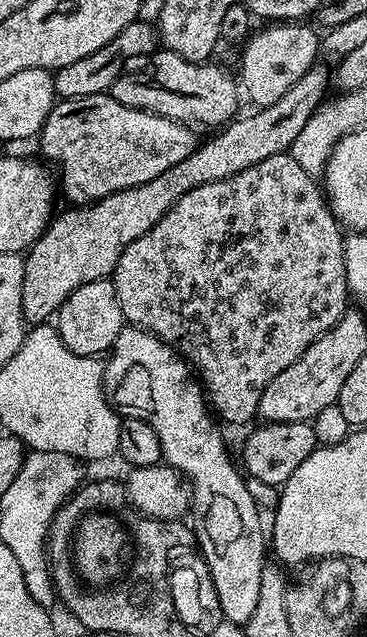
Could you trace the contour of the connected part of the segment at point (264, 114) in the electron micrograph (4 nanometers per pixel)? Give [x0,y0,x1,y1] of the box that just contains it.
[21,64,331,323]

